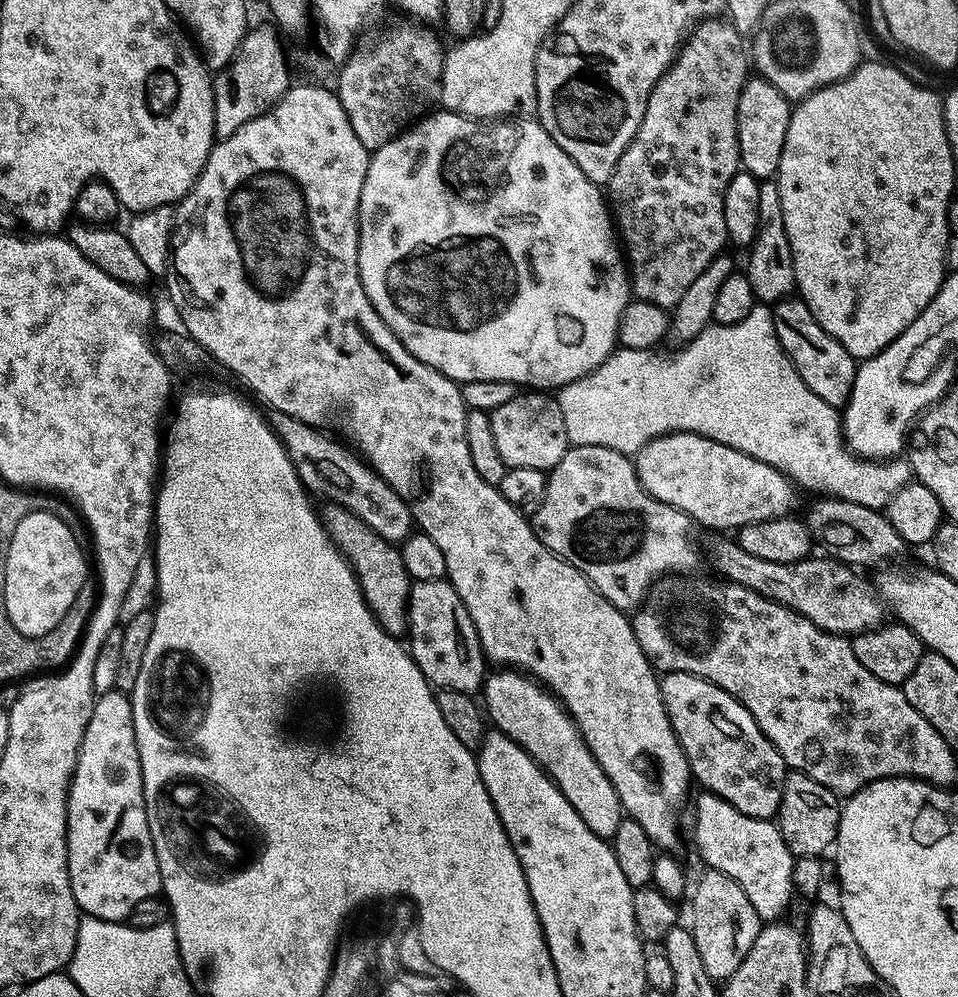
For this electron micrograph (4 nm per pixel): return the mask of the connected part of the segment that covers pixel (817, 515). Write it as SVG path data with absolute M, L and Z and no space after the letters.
M816 498L808 508L806 523L813 541L824 543L829 557L857 570L879 569L887 565L891 556L900 556L906 551L904 539L890 526L883 511L858 506L858 502L846 502L835 498Z

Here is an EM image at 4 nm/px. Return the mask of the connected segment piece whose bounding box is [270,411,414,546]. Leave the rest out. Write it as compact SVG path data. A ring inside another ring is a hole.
M273 411L270 416L272 431L279 436L280 441L284 444L284 449L288 452L290 462L295 466L298 478L308 489L313 497L325 496L325 501L339 504L341 508L350 510L350 514L354 514L362 522L366 522L366 526L374 534L378 534L394 545L403 544L407 536L411 536L414 531L414 521L410 506L398 494L398 490L394 490L394 486L372 469L371 464L365 462L355 451L350 452L343 448L336 441L331 440L326 433L320 432L319 427L302 422L298 418L290 418L290 414L282 414Z

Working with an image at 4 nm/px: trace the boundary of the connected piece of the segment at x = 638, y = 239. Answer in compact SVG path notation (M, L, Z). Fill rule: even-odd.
M713 18L701 20L688 33L680 51L676 53L676 59L672 61L662 78L654 86L654 90L648 99L646 114L642 118L642 126L638 126L638 134L626 146L622 158L618 158L618 166L614 174L608 179L606 196L610 201L610 211L614 217L615 227L618 229L619 239L622 241L623 251L626 253L626 263L630 269L630 292L637 300L645 300L659 308L669 310L675 308L676 303L690 290L690 284L710 262L725 251L724 244L729 243L728 231L726 230L726 218L724 217L724 195L726 186L734 174L741 171L740 147L738 146L738 130L736 129L736 115L738 114L738 98L742 94L742 86L750 78L750 52L746 47L745 37L727 19Z

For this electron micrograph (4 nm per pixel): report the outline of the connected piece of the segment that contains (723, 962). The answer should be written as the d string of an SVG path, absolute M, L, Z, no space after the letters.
M707 869L692 895L692 921L690 927L695 941L700 944L703 965L707 973L718 981L727 981L745 960L750 946L760 933L762 921L750 900L732 878L721 871Z

